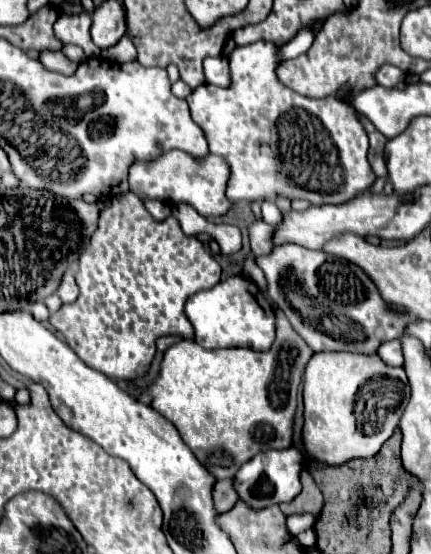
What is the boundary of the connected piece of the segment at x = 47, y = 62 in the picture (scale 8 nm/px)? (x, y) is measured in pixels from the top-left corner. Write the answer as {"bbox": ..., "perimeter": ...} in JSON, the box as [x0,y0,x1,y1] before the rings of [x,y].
{"bbox":[40,51,78,75],"perimeter":[[[42,51],[40,63],[48,71],[56,71],[56,73],[62,73],[62,75],[72,75],[78,69],[78,63],[70,61],[62,51]]]}

